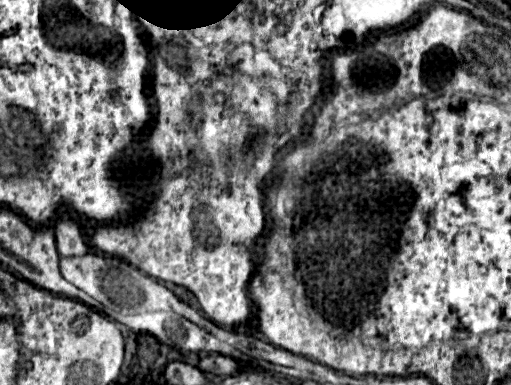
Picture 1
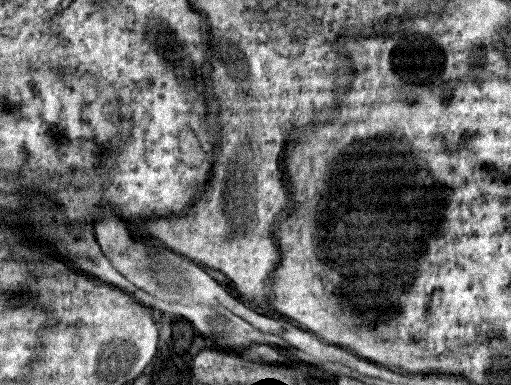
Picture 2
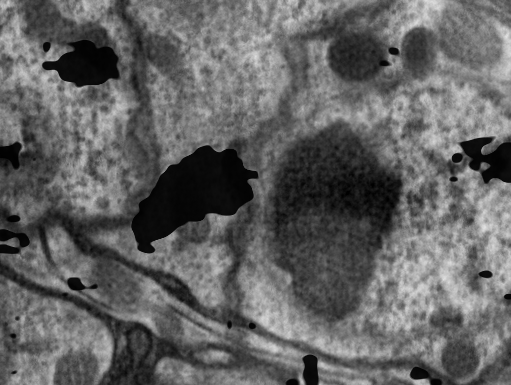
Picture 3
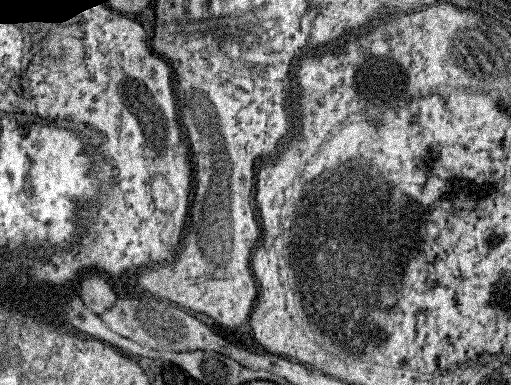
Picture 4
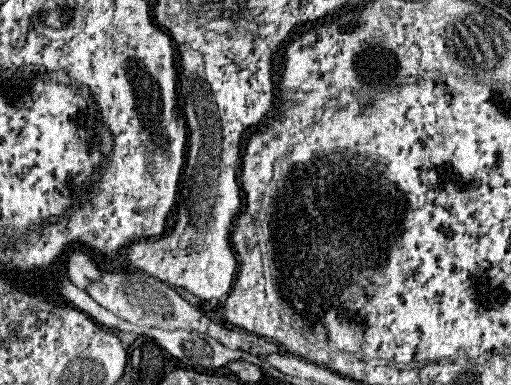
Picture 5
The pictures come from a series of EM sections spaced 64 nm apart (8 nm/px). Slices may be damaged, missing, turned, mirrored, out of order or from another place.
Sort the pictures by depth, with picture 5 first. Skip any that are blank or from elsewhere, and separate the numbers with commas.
5, 4, 2, 3, 1

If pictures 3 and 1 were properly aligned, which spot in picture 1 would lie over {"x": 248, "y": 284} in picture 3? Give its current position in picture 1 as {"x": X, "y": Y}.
{"x": 259, "y": 295}

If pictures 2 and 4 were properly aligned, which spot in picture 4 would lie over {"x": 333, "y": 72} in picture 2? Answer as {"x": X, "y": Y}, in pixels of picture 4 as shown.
{"x": 297, "y": 103}

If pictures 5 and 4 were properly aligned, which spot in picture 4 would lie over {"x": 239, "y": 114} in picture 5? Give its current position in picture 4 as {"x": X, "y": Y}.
{"x": 247, "y": 136}

